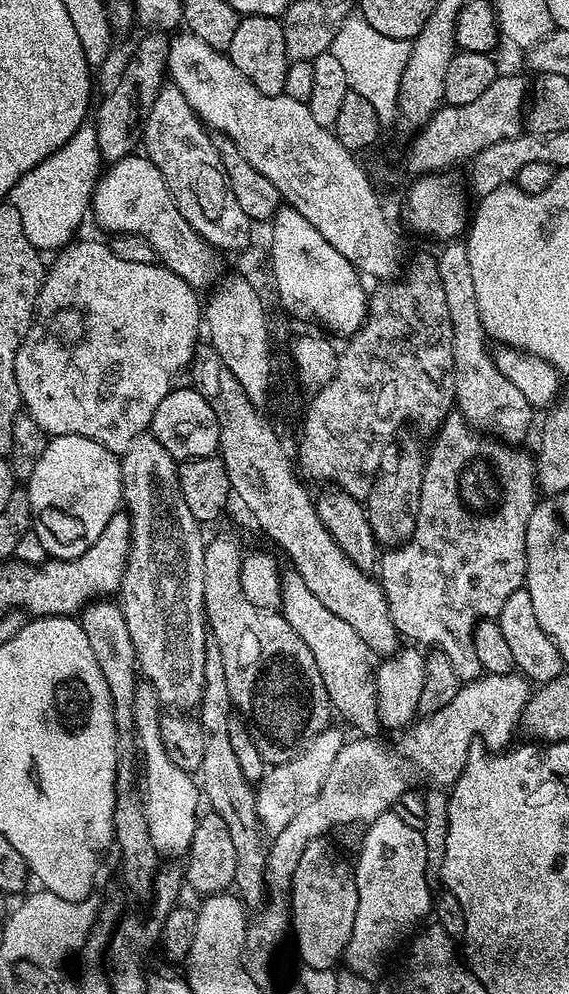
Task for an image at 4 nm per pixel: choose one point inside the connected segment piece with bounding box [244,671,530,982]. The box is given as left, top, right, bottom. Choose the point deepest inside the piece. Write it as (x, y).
(365, 780)

